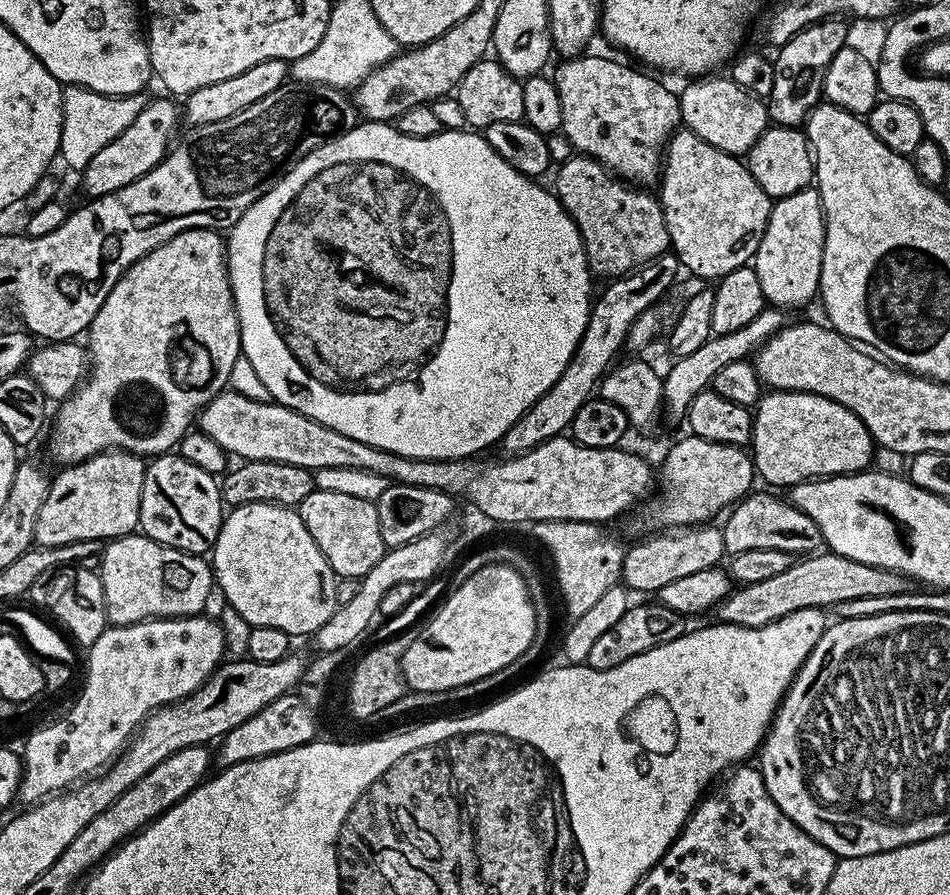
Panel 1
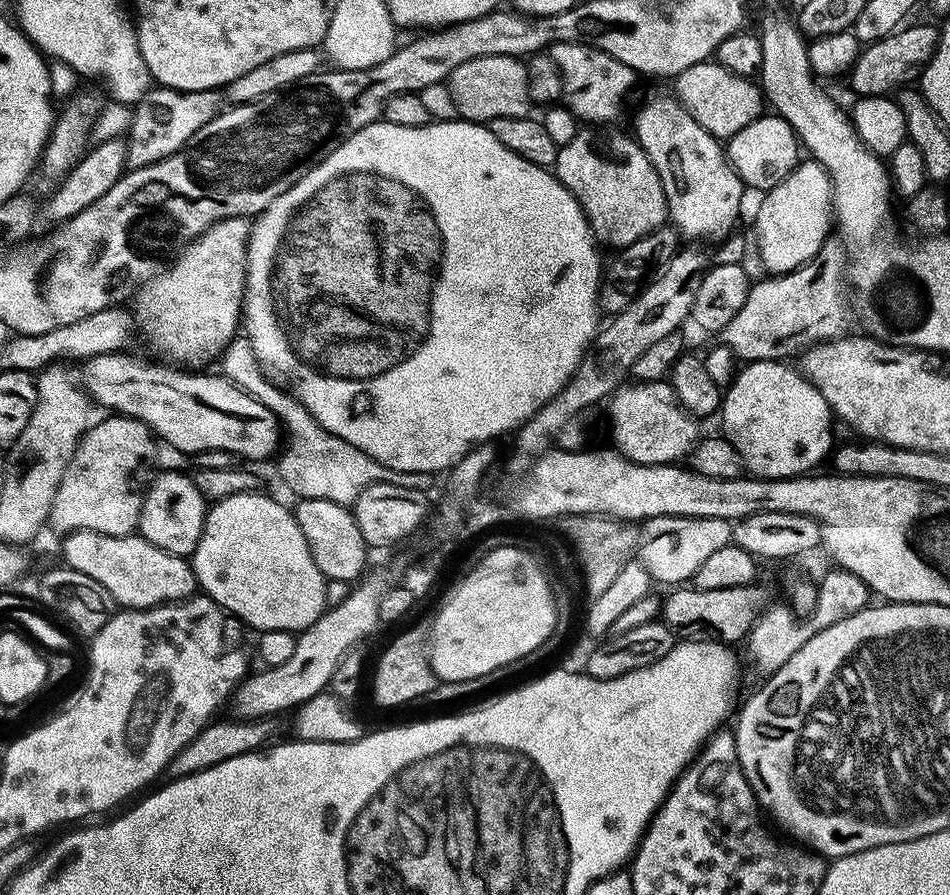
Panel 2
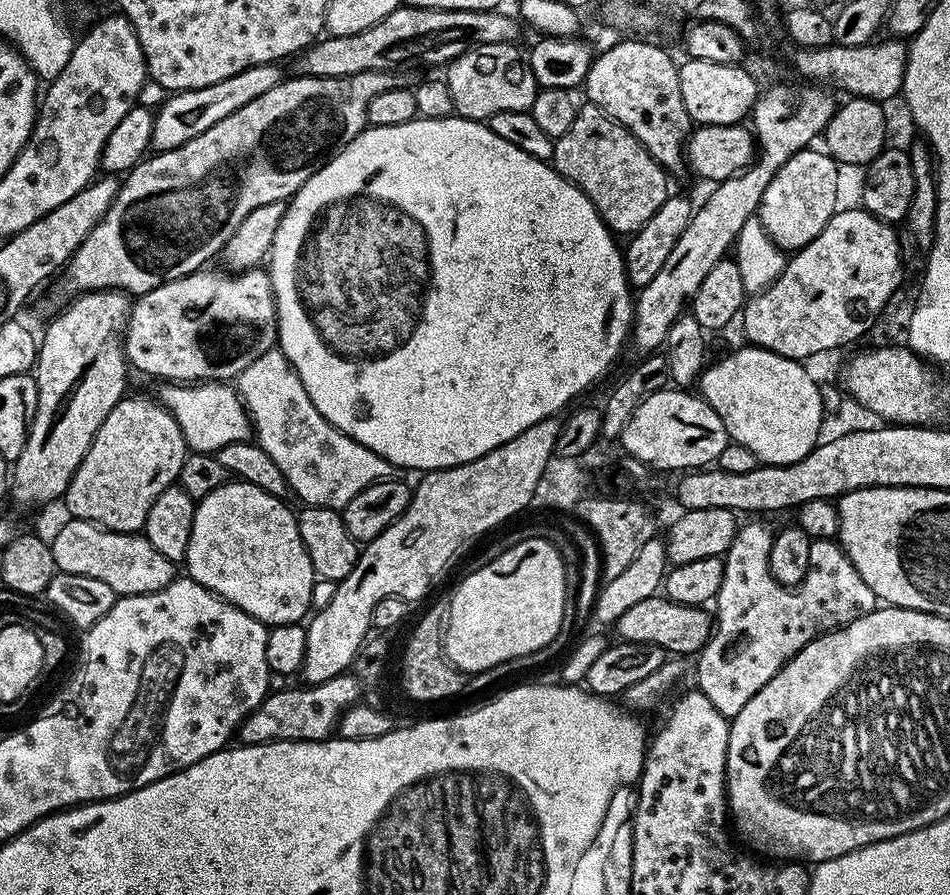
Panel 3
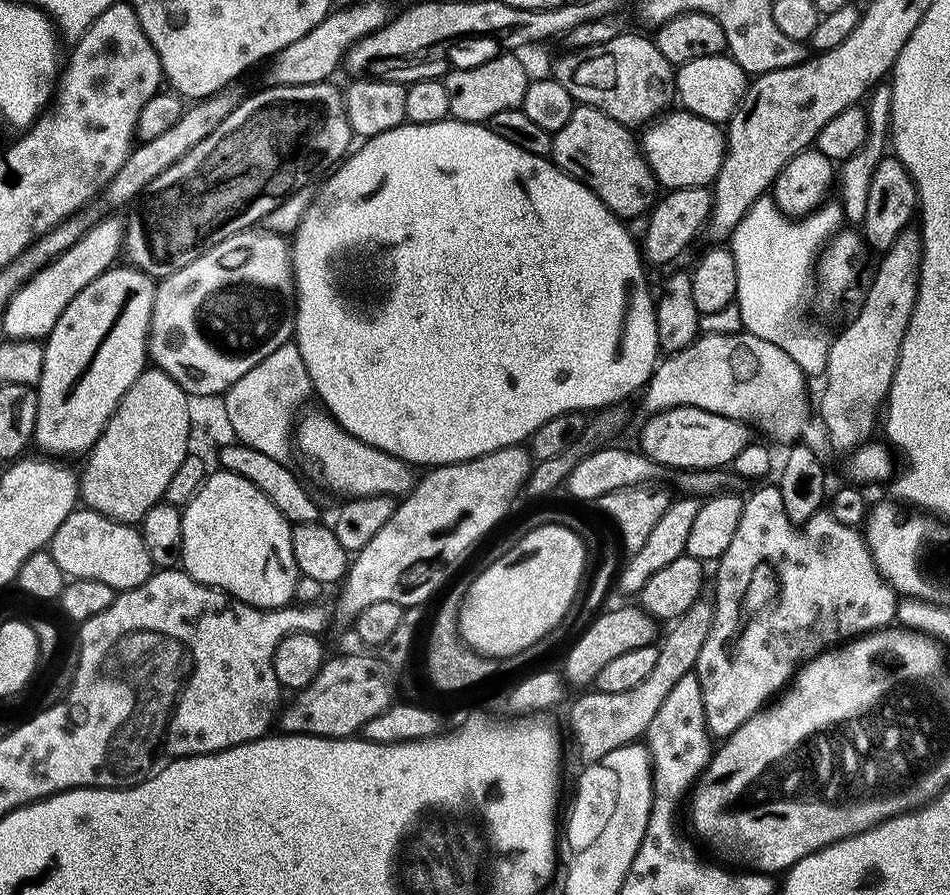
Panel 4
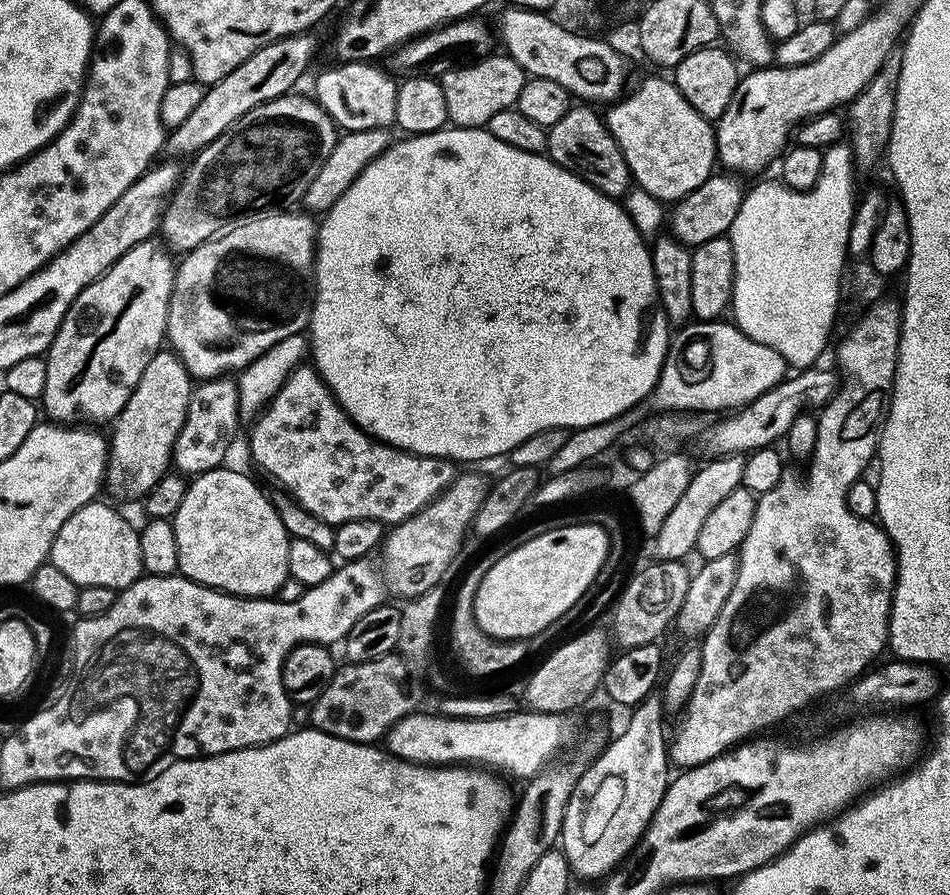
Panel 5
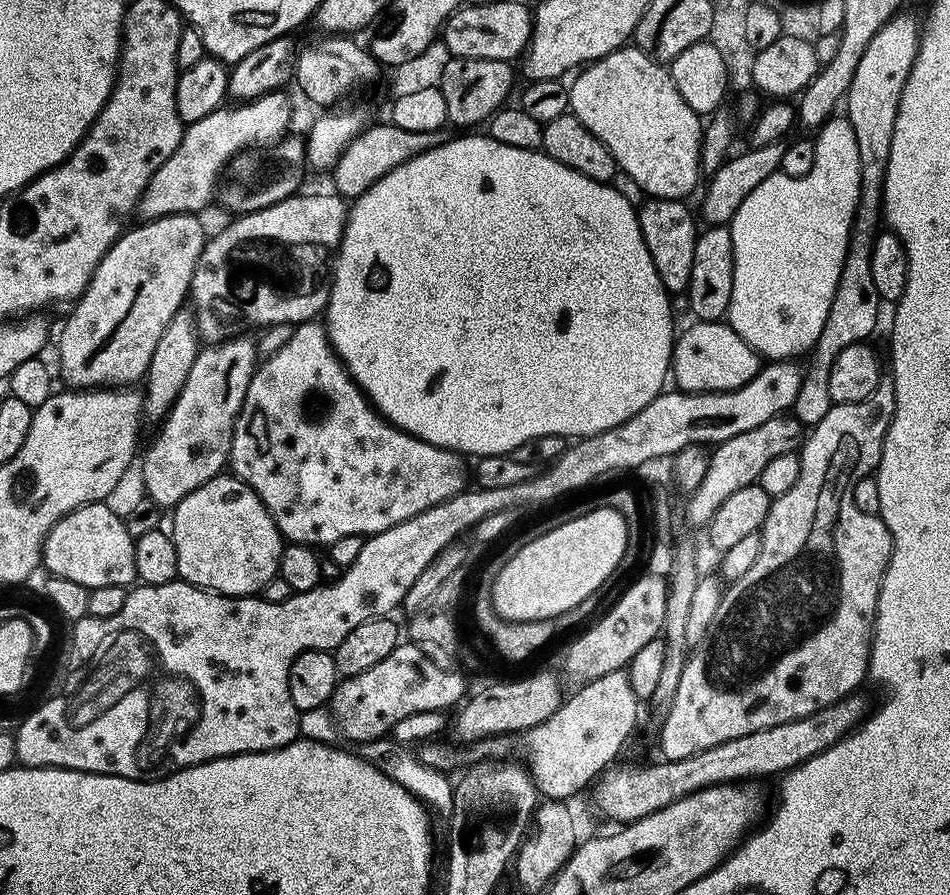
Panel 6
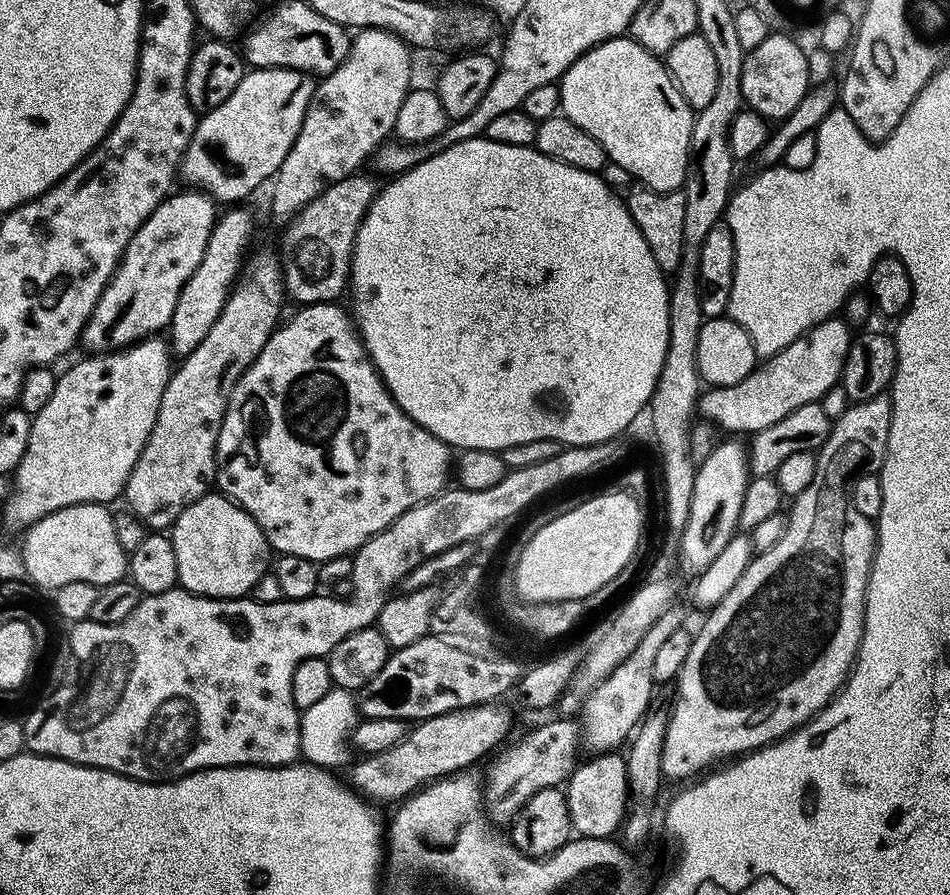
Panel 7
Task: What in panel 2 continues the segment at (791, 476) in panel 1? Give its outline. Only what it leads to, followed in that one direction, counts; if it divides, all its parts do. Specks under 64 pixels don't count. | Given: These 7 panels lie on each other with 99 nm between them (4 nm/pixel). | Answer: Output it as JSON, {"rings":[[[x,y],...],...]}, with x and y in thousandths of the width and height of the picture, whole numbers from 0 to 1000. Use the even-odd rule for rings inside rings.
{"rings":[[[794,402],[782,408],[760,442],[760,466],[784,520],[801,534],[822,536],[824,532],[854,528],[877,504],[876,456],[865,440],[837,410],[820,402]]]}

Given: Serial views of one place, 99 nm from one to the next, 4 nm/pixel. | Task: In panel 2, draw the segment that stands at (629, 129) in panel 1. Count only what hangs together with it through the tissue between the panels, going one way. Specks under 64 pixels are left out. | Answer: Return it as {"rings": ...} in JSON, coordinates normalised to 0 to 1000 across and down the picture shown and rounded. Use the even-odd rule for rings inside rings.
{"rings":[[[587,47],[580,49],[575,60],[585,70],[594,86],[593,111],[606,133],[619,141],[647,140],[647,134],[657,125],[661,102],[672,91],[672,82],[659,74],[659,69],[651,69],[651,65],[642,65],[642,60],[620,49]]]}

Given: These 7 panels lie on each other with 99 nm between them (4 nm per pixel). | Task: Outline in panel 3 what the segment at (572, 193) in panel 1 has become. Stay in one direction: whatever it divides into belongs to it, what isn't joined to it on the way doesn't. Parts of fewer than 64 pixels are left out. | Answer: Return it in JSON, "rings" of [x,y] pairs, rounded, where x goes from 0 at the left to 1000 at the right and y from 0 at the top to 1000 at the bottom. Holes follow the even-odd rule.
{"rings":[[[618,114],[607,120],[600,145],[596,145],[596,150],[583,158],[579,182],[588,197],[594,197],[605,210],[613,212],[617,221],[621,221],[621,226],[635,244],[636,251],[646,261],[667,261],[676,257],[676,253],[680,253],[680,248],[688,244],[693,230],[697,230],[697,226],[701,226],[705,218],[704,193],[685,174],[680,163],[676,163],[676,159],[672,159],[672,154],[667,154],[667,150],[663,150],[663,145],[655,142],[649,134],[643,134],[633,121]]]}

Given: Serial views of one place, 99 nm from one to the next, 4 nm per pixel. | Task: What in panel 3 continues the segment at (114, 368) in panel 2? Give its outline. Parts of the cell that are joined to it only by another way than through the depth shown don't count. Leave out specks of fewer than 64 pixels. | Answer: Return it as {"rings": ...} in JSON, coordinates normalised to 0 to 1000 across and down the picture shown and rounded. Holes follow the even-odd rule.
{"rings":[[[173,427],[167,430],[167,450],[182,465],[192,480],[194,492],[203,506],[227,507],[242,495],[264,493],[267,487],[266,468],[253,444],[240,427],[212,427],[187,429]]]}

